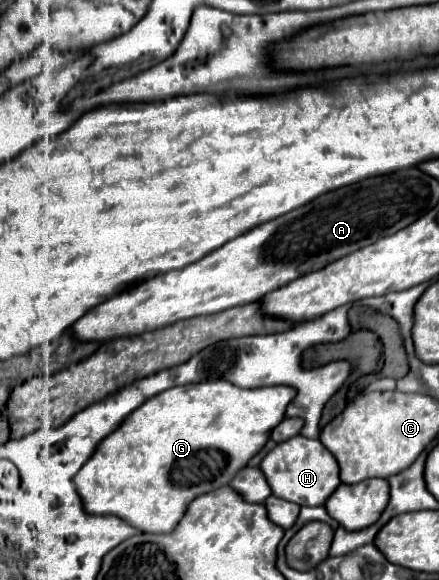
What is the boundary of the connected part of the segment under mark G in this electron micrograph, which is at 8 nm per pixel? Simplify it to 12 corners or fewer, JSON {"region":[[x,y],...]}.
{"region":[[172,387],[76,473],[84,509],[170,533],[296,389]]}

